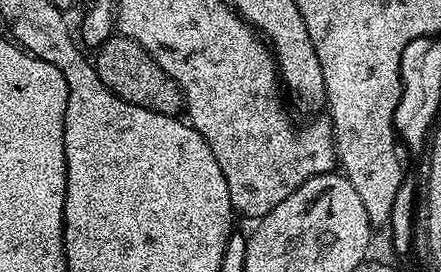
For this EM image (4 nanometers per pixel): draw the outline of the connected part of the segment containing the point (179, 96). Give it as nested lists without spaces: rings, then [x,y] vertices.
[[[113,35],[108,37],[95,50],[94,64],[96,74],[101,83],[114,95],[126,99],[126,103],[134,103],[138,107],[146,107],[155,113],[179,114],[184,109],[184,94],[180,92],[178,83],[158,67],[158,63],[134,39]]]

